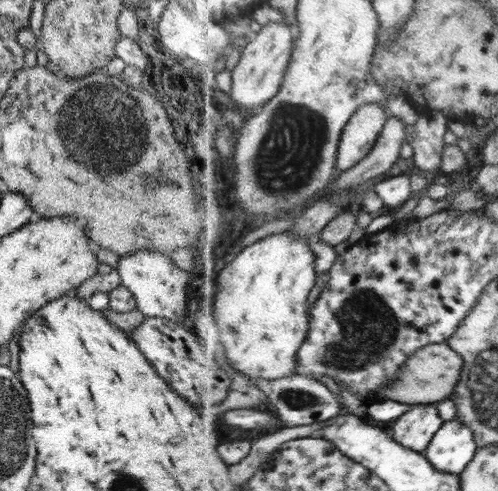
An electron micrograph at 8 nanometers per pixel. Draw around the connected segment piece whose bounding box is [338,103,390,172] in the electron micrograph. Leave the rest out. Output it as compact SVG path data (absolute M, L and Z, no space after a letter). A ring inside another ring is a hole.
M379 103L363 104L351 118L339 143L339 171L344 172L361 162L375 146L389 121L387 110Z

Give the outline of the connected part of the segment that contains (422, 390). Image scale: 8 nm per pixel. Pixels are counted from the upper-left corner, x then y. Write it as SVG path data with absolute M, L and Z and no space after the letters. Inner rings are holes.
M445 343L428 344L426 347L415 351L407 361L406 368L402 370L396 380L384 388L385 399L397 402L416 404L438 404L443 398L449 398L455 392L455 387L462 378L465 359L455 352L454 348Z

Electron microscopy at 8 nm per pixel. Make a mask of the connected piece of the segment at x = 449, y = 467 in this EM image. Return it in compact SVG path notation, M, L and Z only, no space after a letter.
M455 418L443 423L423 453L440 471L460 475L474 459L478 447L473 429Z

